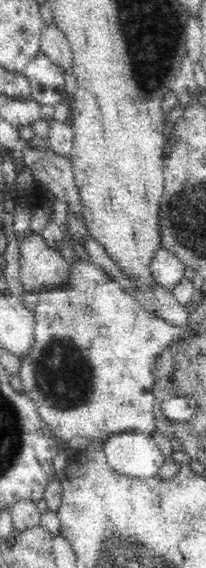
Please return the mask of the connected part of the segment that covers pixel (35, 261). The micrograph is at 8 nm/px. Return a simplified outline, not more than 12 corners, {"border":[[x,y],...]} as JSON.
{"border":[[41,233],[20,243],[25,290],[57,286],[70,265]]}

